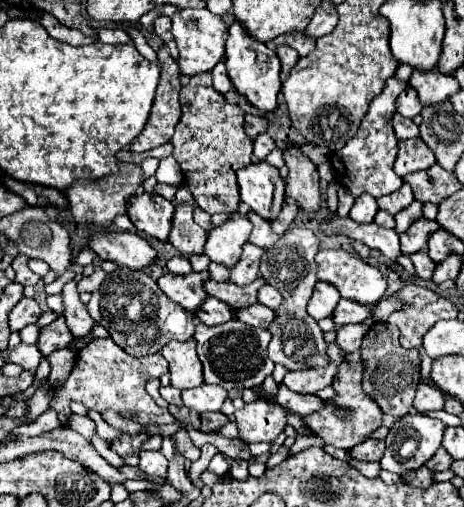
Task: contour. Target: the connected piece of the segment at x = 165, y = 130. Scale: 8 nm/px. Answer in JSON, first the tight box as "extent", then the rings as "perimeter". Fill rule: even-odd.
{"extent":[129,46,181,152],"perimeter":[[[161,46],[157,58],[161,62],[161,80],[155,92],[153,108],[149,112],[149,120],[143,132],[129,144],[131,152],[147,152],[161,144],[167,144],[175,132],[175,124],[181,118],[181,74],[177,62],[169,56],[167,46]]]}

